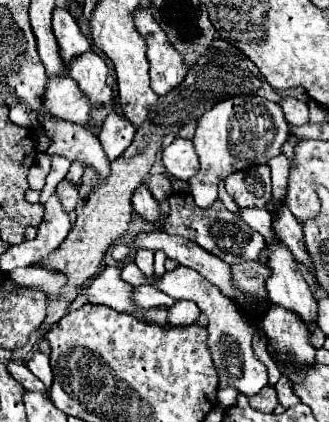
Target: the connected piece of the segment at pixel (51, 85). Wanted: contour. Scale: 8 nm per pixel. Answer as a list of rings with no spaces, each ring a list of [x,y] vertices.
[[[52,75],[44,87],[42,103],[48,113],[56,115],[58,119],[66,119],[72,123],[80,123],[88,127],[88,113],[92,111],[88,99],[80,95],[80,89],[68,75]]]

